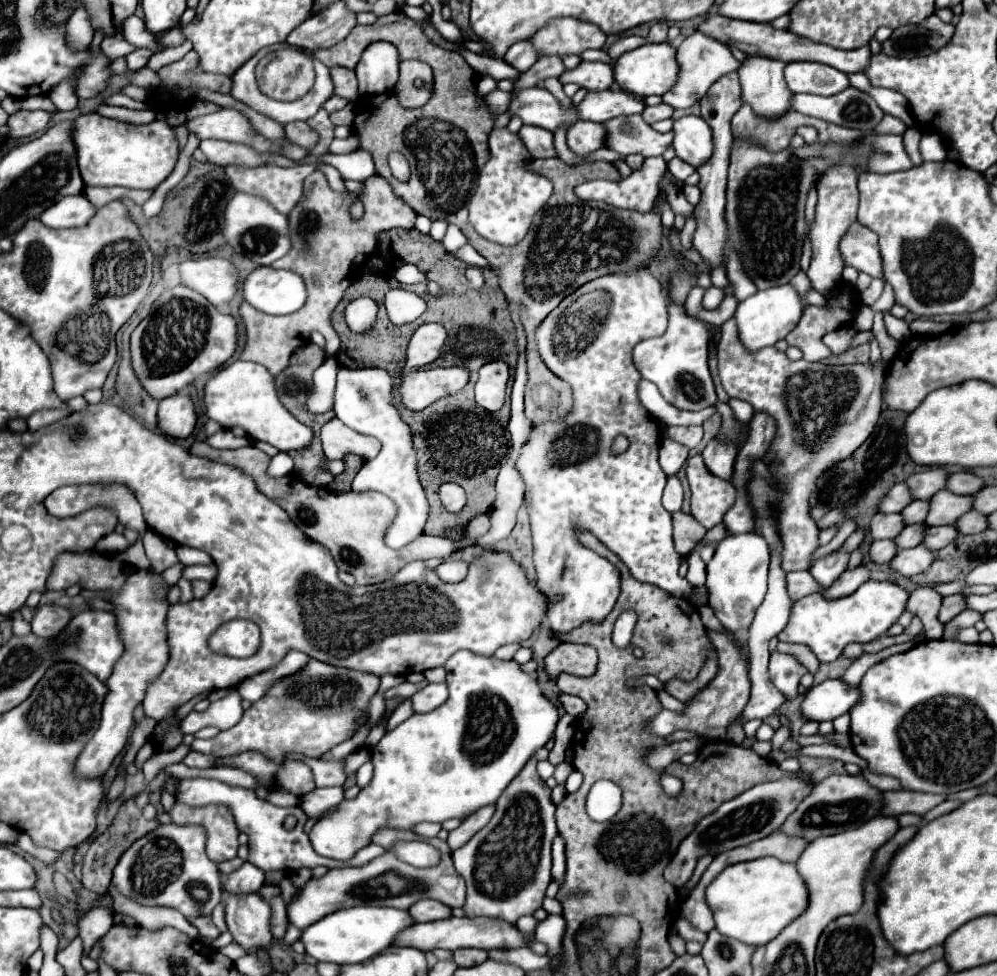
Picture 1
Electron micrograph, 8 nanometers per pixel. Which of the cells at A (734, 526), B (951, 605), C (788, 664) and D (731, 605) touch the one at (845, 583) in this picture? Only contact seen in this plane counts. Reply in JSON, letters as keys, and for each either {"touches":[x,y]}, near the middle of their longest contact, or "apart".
{"A":"apart","B":"apart","C":"apart","D":"apart"}

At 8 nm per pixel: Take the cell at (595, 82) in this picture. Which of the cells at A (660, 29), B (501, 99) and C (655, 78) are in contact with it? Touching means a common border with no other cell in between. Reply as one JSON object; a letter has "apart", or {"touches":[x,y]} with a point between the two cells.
{"A":"apart","B":"apart","C":{"touches":[612,73]}}

